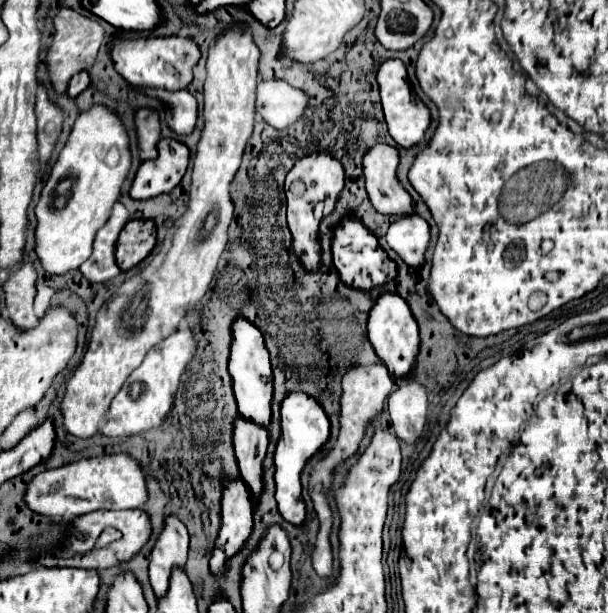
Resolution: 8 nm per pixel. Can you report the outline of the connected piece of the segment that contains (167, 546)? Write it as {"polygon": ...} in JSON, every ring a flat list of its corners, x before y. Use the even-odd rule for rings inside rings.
{"polygon":[[167,517,165,529,153,547,151,565,149,565,149,581,157,597,165,597,169,589,171,571,175,567,185,569,189,555,189,533,177,517]]}

